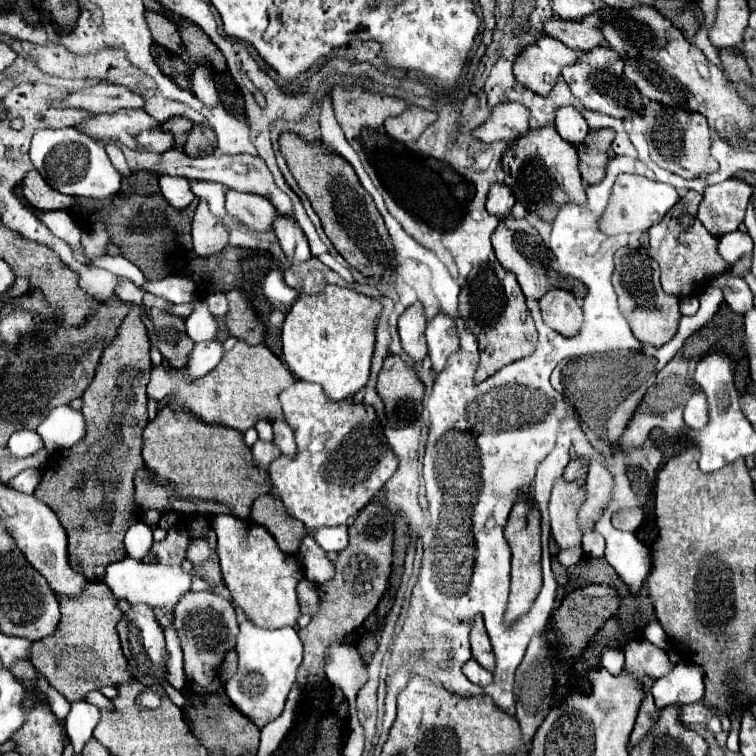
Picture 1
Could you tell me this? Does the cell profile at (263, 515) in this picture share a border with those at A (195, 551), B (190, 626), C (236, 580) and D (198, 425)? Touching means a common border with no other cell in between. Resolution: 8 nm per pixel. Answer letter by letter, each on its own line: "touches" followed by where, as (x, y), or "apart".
A: apart
B: apart
C: touches (272, 535)
D: touches (254, 500)

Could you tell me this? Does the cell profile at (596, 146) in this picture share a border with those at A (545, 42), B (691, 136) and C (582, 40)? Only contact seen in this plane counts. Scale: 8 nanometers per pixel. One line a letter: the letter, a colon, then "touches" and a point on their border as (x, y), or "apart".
A: apart
B: apart
C: apart

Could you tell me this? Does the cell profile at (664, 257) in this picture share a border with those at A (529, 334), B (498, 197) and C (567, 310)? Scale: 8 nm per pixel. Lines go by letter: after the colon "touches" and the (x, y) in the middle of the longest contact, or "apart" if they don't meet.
A: apart
B: apart
C: apart

